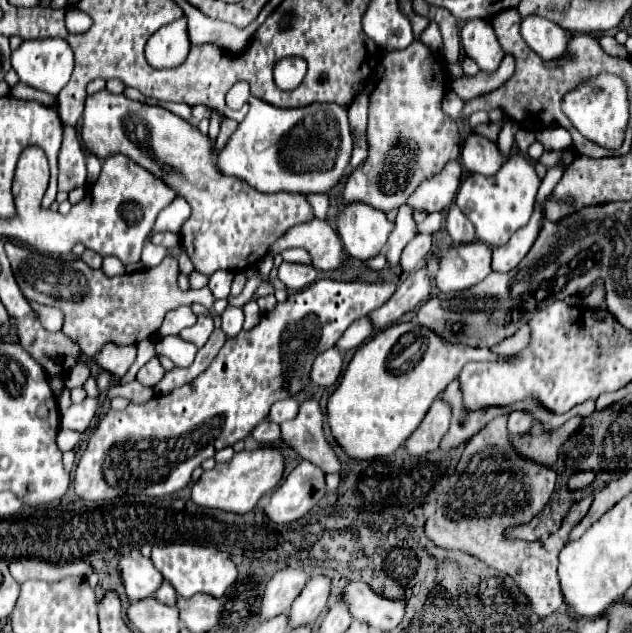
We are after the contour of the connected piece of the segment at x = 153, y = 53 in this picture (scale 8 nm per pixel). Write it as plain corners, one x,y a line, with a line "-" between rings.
186,16
162,26
146,44
146,56
154,68
174,68
182,64
190,50

